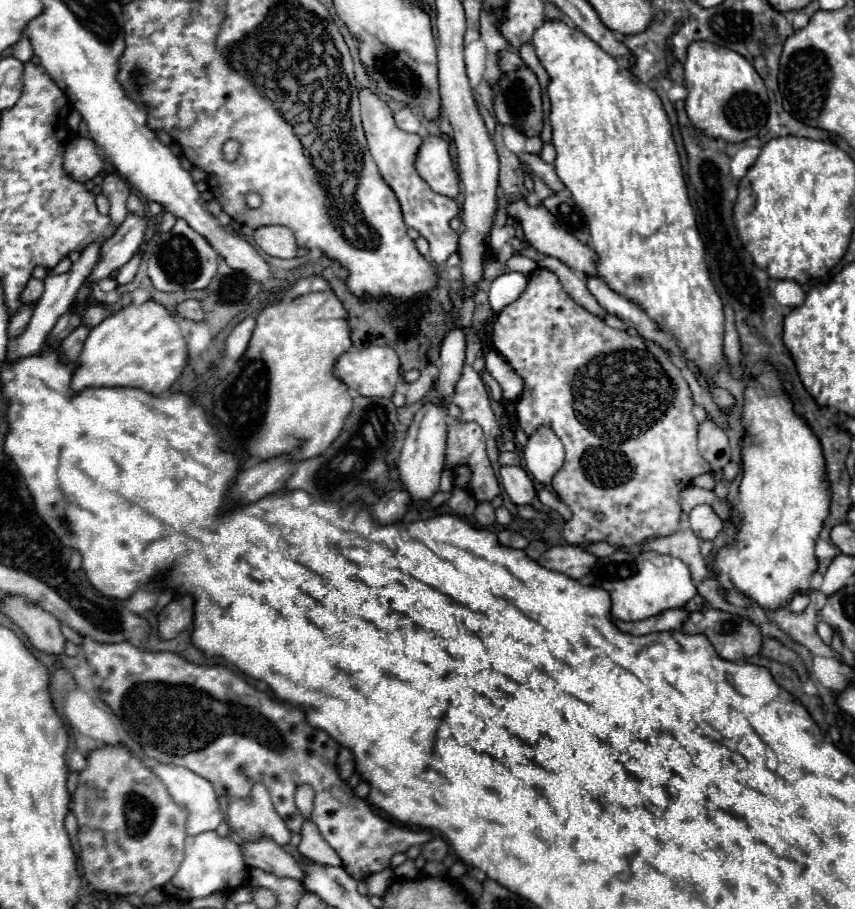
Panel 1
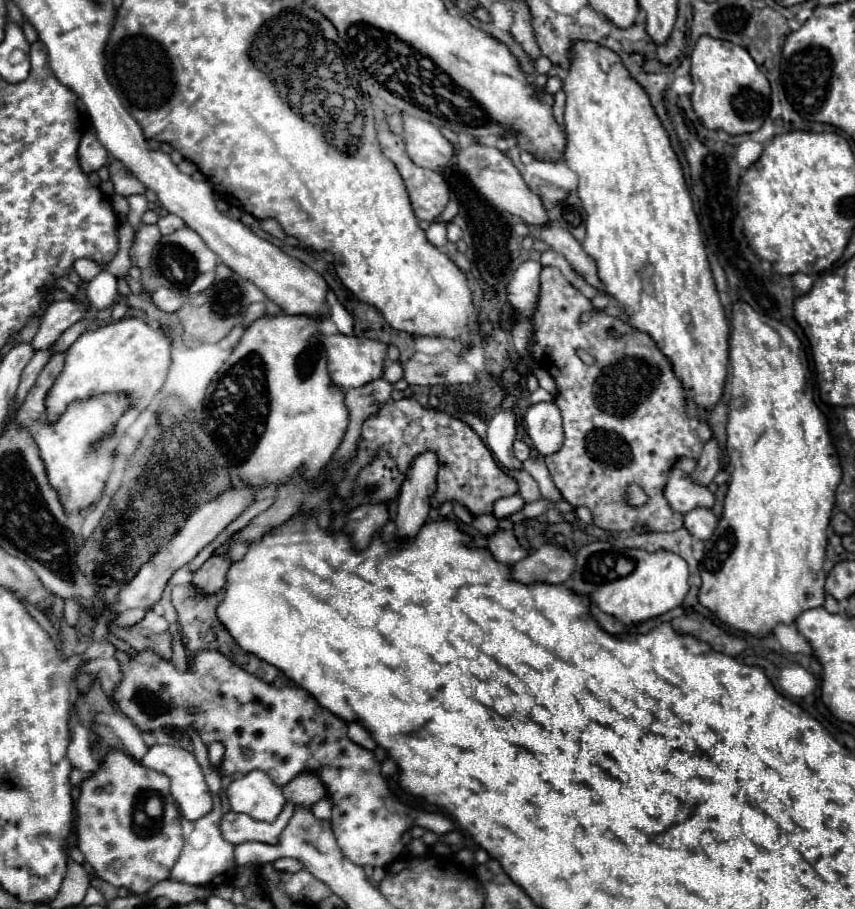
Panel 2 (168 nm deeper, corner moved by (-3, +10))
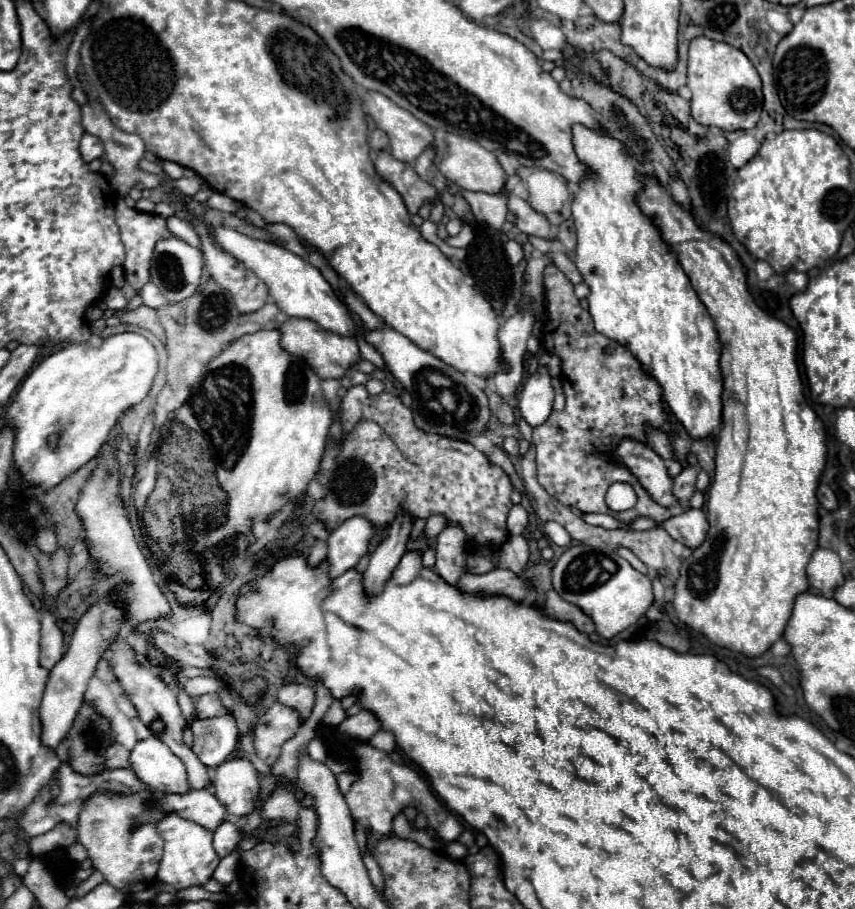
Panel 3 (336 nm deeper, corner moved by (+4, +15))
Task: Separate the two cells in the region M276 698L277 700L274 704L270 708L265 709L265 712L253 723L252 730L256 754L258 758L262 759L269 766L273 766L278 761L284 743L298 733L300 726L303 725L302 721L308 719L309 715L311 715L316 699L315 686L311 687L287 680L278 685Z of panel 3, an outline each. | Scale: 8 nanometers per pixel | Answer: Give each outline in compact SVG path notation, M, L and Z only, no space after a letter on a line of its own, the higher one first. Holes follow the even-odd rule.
M287 680L280 683L276 689L276 698L279 703L293 707L300 712L301 720L308 719L316 699L315 686Z
M276 700L253 723L253 745L258 758L273 766L280 757L284 743L292 739L302 725L298 710Z

